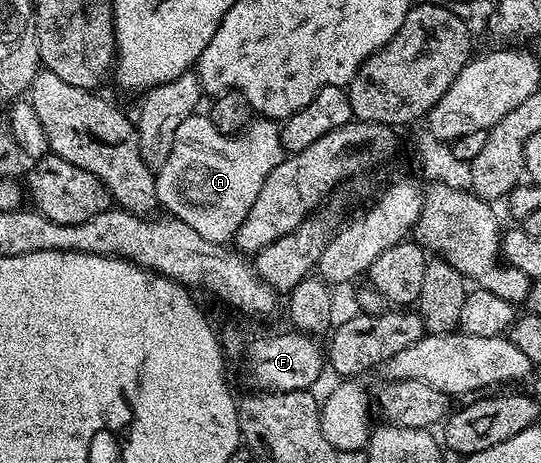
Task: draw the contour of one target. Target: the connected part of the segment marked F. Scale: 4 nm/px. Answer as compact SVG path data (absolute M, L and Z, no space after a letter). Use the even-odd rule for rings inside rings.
M301 331L290 333L274 333L271 337L258 337L254 342L247 344L246 353L246 381L249 388L254 391L296 391L309 390L310 385L318 381L318 376L324 369L324 349L317 345L311 334ZM250 345L250 346L249 346Z

